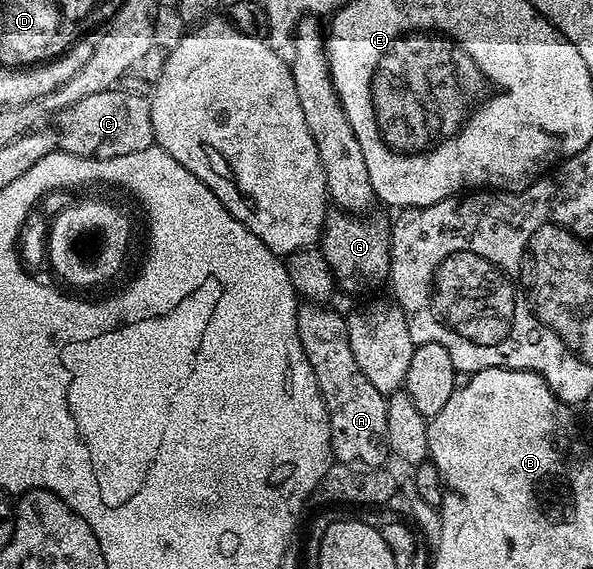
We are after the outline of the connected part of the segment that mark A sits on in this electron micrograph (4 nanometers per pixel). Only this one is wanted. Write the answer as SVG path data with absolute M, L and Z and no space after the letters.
M323 304L300 305L297 332L327 409L334 461L382 467L383 461L389 458L388 399L365 378L364 372L357 366L350 348L347 318L327 309L331 308Z

